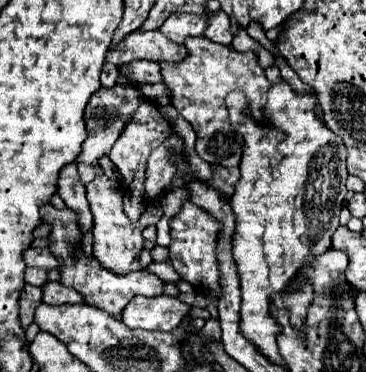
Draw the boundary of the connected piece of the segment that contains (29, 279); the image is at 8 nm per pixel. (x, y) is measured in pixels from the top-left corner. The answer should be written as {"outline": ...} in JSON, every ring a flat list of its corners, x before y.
{"outline":[[26,269,26,283,30,285,36,285,36,287,42,287,48,283,48,271,44,269]]}

